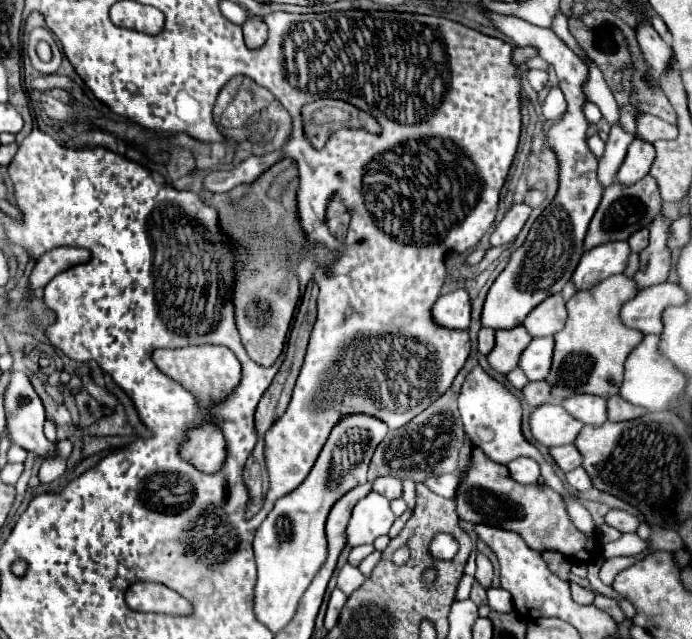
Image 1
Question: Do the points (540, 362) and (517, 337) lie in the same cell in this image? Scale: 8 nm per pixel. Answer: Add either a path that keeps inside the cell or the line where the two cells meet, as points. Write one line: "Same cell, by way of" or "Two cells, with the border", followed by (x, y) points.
Two cells, with the border (518, 367), (519, 359), (522, 355), (522, 352), (528, 347), (528, 344), (531, 344), (533, 338)

